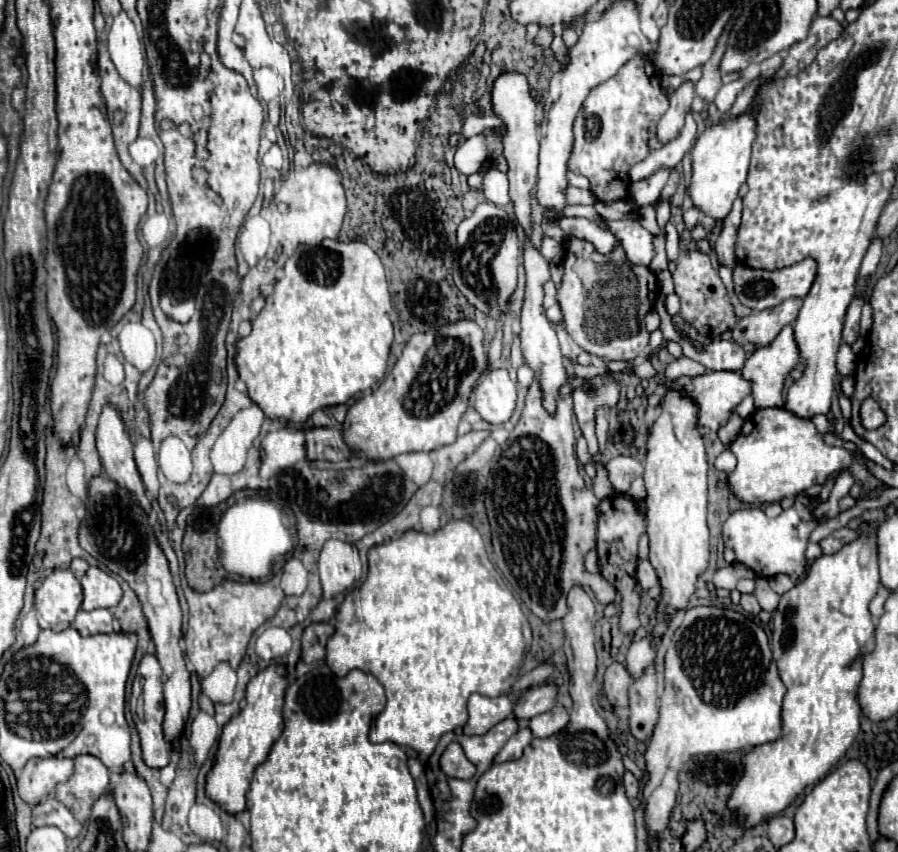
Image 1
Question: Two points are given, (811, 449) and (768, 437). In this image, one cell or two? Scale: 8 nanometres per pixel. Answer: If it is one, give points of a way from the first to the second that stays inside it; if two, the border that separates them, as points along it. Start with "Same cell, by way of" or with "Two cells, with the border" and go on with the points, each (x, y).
Same cell, by way of (804, 448)

